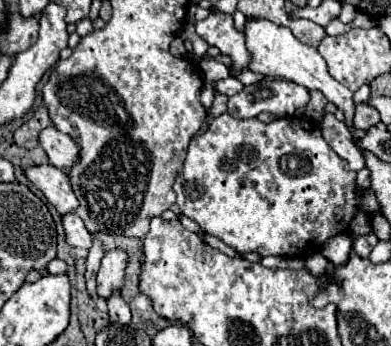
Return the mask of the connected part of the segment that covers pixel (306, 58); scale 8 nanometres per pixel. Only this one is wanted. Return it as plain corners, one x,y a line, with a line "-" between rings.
248,19
246,21
246,47
250,49
252,53
252,63
250,63
250,71
256,71
256,73
264,73
268,77
278,77
278,79
286,79
286,81
294,81
298,85
304,85
308,91
320,91
324,93
324,97
334,103
338,109
344,111
344,123
348,125
350,133
354,139
362,139
366,135
366,131
362,129
356,129
352,119
354,119
354,99
352,99
352,91
338,83
330,73
328,73
328,67
326,67
326,61
322,59
322,55
318,53
316,47
310,47
310,45
304,45
300,43
292,31
288,27
280,27
280,25
274,25
272,21
268,19

